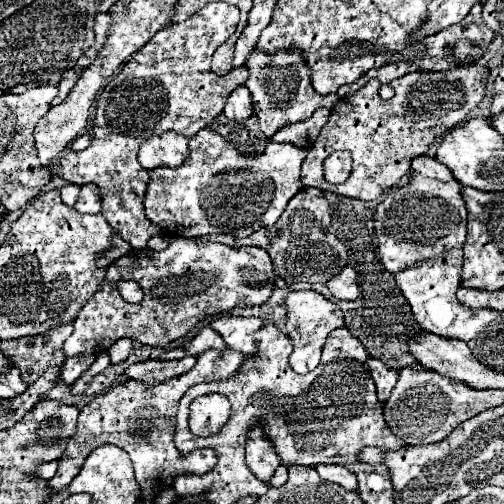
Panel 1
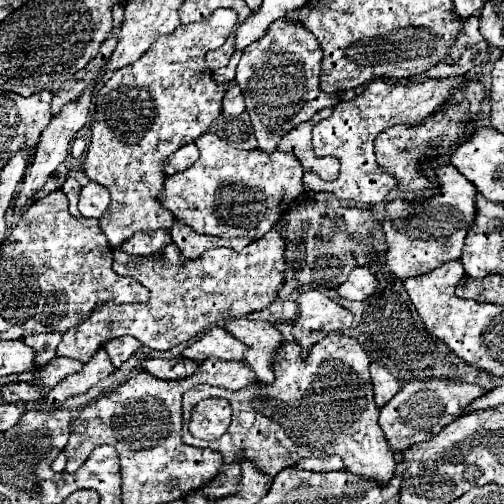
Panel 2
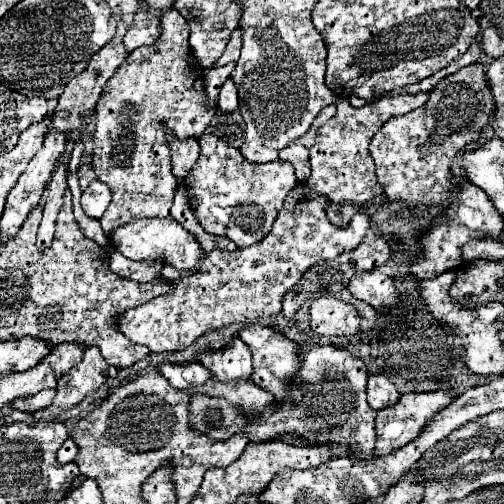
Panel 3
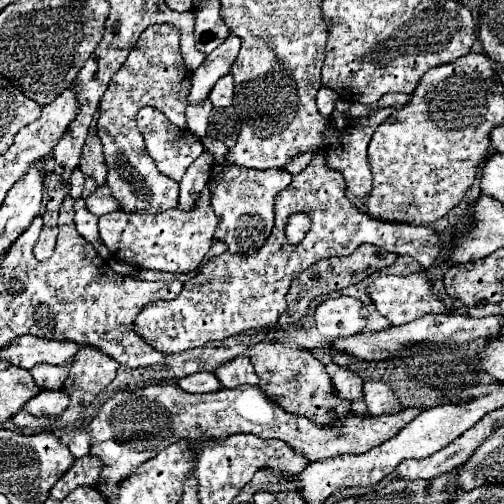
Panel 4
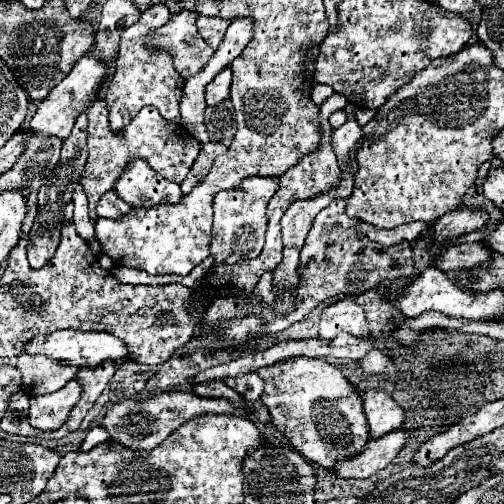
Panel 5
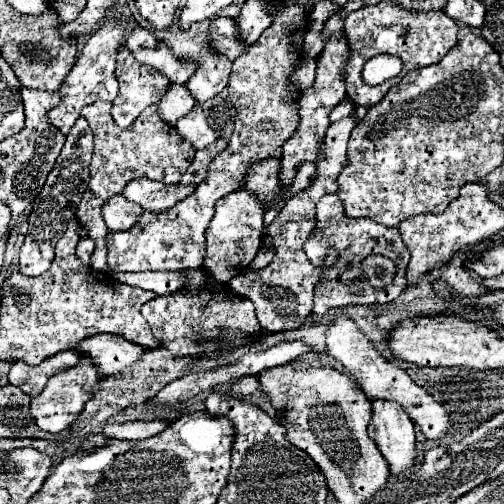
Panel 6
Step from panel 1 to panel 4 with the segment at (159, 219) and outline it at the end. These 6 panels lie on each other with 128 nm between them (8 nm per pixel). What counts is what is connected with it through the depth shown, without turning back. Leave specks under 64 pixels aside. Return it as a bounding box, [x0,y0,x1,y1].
[202,138,292,254]

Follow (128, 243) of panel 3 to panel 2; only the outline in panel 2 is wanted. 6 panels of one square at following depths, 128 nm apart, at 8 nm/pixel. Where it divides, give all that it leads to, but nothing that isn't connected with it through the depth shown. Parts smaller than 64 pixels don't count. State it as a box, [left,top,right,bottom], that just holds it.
[120,230,174,256]

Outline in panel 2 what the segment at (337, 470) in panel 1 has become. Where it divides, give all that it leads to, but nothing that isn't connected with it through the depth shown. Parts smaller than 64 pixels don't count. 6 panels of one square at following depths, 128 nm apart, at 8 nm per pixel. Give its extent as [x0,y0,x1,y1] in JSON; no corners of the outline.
[292,456,344,472]

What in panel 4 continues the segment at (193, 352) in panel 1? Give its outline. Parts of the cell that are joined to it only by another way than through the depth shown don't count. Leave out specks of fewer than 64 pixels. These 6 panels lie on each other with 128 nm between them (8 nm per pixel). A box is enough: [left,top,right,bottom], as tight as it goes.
[216,354,258,388]

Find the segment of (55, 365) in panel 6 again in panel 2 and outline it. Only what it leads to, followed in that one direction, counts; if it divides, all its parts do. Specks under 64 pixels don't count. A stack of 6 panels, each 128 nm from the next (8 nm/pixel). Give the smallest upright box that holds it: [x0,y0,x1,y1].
[56,220,286,364]

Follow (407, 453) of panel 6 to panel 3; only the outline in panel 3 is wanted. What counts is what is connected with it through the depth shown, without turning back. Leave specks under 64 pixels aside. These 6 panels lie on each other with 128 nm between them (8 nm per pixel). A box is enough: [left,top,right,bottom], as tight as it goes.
[366,376,400,410]

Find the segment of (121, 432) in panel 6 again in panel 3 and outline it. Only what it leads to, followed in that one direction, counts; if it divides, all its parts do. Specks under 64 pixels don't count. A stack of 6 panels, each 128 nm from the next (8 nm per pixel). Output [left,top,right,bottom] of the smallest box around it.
[58,438,78,462]

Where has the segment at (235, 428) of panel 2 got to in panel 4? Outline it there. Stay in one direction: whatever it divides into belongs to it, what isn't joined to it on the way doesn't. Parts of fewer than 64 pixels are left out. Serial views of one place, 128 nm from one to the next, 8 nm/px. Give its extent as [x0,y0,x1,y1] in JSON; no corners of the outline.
[326,362,366,416]

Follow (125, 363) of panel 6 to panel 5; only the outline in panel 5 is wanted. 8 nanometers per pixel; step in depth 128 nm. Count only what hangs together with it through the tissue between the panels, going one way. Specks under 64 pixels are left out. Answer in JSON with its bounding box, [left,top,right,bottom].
[28,330,128,368]

